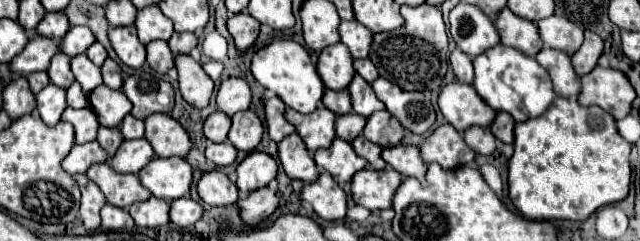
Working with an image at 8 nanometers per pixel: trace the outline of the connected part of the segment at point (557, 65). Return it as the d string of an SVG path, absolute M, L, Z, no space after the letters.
M546 47L536 55L536 61L550 73L556 95L574 99L580 93L580 77L574 73L568 53Z

